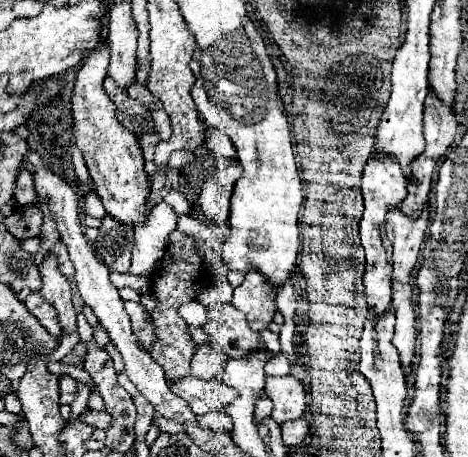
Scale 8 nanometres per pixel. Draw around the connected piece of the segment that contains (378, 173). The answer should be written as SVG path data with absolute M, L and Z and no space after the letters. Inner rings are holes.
M375 154L367 160L361 178L365 212L361 216L359 232L361 232L361 244L367 254L367 270L363 276L365 296L367 296L367 304L373 306L377 314L385 312L387 306L391 304L391 242L387 242L385 238L385 214L391 206L399 206L403 202L403 198L407 196L405 186L407 182L397 162L391 162L391 158L375 158Z

